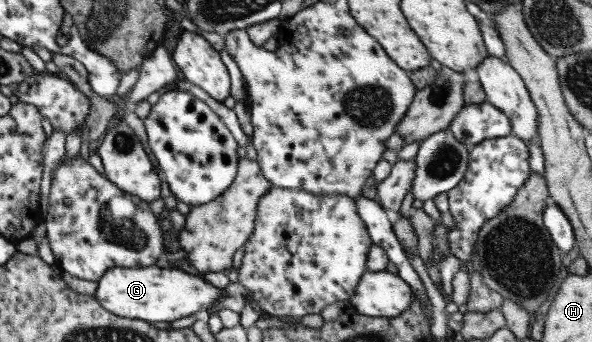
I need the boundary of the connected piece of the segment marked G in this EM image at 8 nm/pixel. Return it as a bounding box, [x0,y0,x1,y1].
[92,266,223,323]

